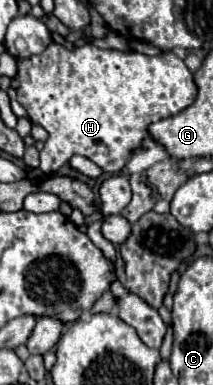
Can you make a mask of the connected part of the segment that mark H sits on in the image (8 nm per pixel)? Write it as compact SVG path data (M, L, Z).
M50 43L44 53L28 59L16 59L20 81L18 103L28 111L32 123L42 125L50 137L40 151L40 171L44 175L56 173L70 161L72 155L84 155L94 161L106 173L118 173L128 161L130 153L140 147L148 135L148 125L164 117L172 117L190 107L196 99L196 83L192 71L174 51L164 51L156 57L140 55L134 51L100 49L96 45L82 45L66 49L58 43Z

